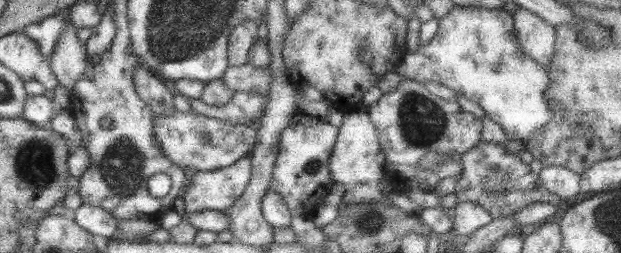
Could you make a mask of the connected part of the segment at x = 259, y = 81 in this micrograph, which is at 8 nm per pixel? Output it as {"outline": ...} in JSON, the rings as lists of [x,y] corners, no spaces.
{"outline":[[[248,63],[227,65],[220,80],[233,92],[260,93],[262,97],[267,97],[268,87],[270,87],[270,68],[254,67]]]}

